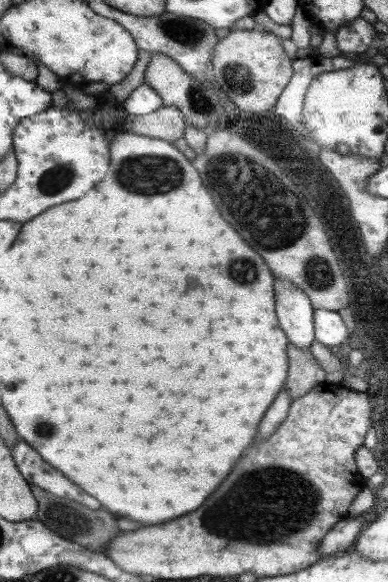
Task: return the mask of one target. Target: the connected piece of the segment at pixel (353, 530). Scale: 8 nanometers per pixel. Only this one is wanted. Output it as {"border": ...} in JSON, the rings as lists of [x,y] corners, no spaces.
{"border":[[[362,516],[347,518],[345,521],[340,521],[326,533],[325,539],[321,541],[318,553],[324,555],[333,555],[337,551],[344,551],[350,545],[354,545],[358,535],[366,529],[367,524]]]}

